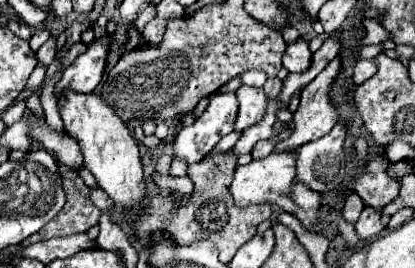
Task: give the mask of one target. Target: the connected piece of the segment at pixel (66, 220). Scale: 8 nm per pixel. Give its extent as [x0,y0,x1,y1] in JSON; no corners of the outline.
[24,170,101,244]

